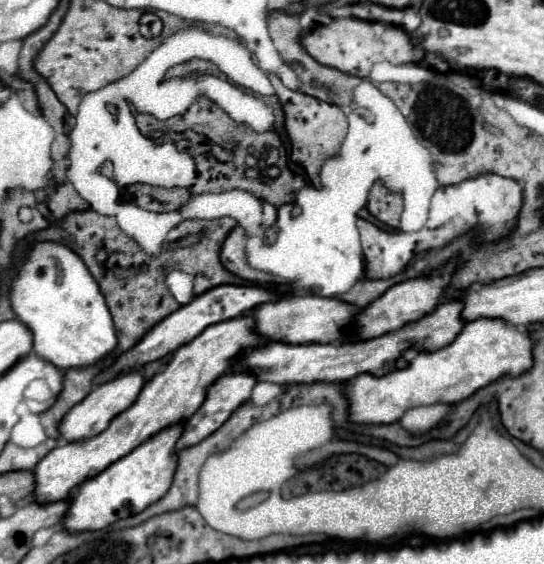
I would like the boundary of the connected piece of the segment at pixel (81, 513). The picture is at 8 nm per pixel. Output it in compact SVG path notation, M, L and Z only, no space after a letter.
M184 419L176 425L170 425L148 441L132 449L122 459L114 461L108 469L98 473L96 477L84 481L78 491L70 493L70 505L64 515L64 529L68 533L82 533L82 531L100 531L120 519L136 515L144 511L148 505L158 501L162 495L168 493L172 485L172 477L178 465L176 455L176 441L184 431Z

